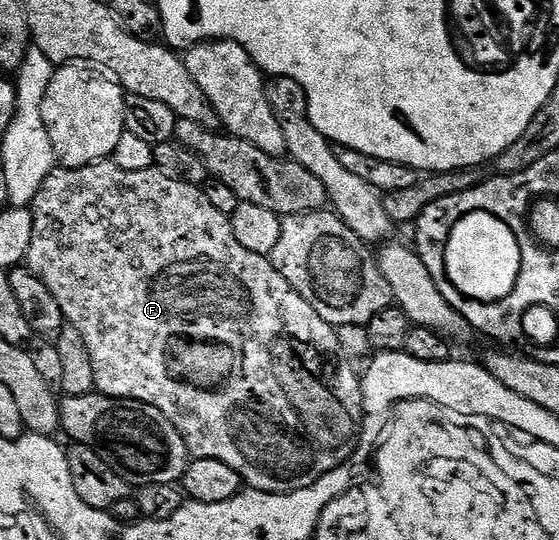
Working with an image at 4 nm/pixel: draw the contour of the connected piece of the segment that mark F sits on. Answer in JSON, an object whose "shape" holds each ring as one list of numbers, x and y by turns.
{"shape":[[113,162,89,164,83,168,59,167,51,172,44,186,40,186,32,211,34,229,25,267,52,290,52,298,60,302,67,325,80,330,94,363,95,389,103,396,151,404,174,423,176,430,183,432,191,457,232,466,251,489,259,492,305,493,306,488,313,489,319,480,339,471,354,455,362,434,362,382,359,373,354,373,353,366,342,357,342,344,334,333,337,332,335,325,324,322,324,318,316,314,305,298,278,273,273,259,252,254,252,250,240,246,230,216,221,213,199,185,173,180,157,170,125,172]]}

